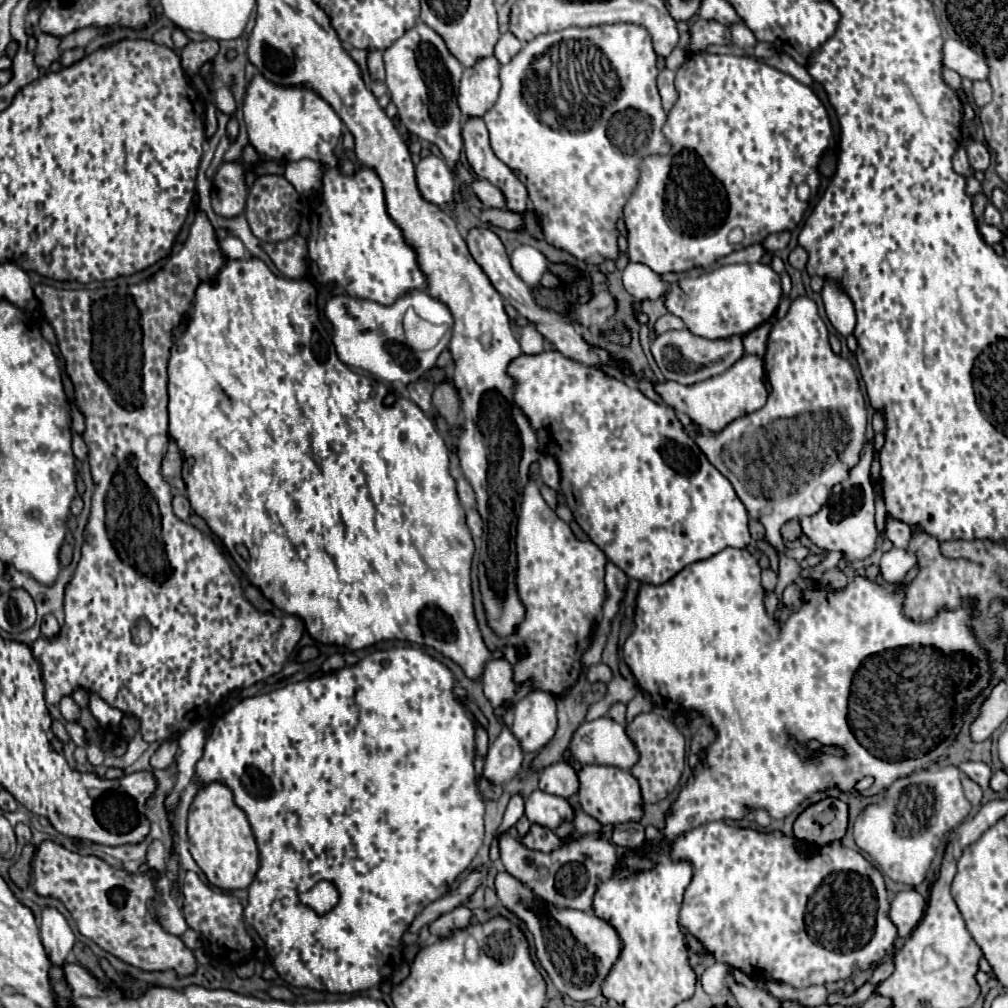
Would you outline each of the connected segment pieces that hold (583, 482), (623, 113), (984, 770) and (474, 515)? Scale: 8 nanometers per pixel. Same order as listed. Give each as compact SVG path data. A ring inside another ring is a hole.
M559 351L541 353L541 355L535 355L535 357L521 355L509 365L509 375L515 377L515 381L517 381L517 385L515 385L515 403L527 415L533 429L537 431L541 451L545 449L545 451L553 453L557 457L557 461L559 461L559 467L561 467L561 493L565 495L567 505L573 511L575 521L589 535L589 539L597 547L601 547L601 551L605 551L605 555L617 567L621 567L631 579L637 579L641 583L659 585L659 583L665 583L671 577L675 577L689 563L709 559L711 555L723 551L725 547L747 547L749 545L751 535L749 535L749 525L747 525L749 523L747 509L743 507L737 493L733 491L733 485L707 461L707 457L699 451L695 441L683 431L683 425L679 423L679 419L675 417L675 411L669 405L655 403L655 401L647 399L639 389L631 389L625 383L621 383L621 381L617 381L613 377L607 377L605 373L601 373L595 367L585 367L585 365L581 365L577 361L571 361L571 359L563 357Z
M613 23L613 25L597 25L597 27L587 27L587 29L583 29L583 27L569 27L569 29L563 29L563 31L557 31L557 33L547 33L547 35L539 35L539 37L537 37L537 39L535 39L535 41L529 41L529 43L525 43L525 45L523 45L523 49L521 49L521 51L519 51L519 53L517 53L517 55L515 55L515 57L513 57L513 59L511 59L511 61L509 61L509 63L507 63L507 65L503 65L503 67L501 67L501 73L499 73L499 77L501 77L501 95L499 95L499 99L497 99L497 101L495 101L495 105L493 105L493 107L491 107L491 109L489 109L489 111L487 111L487 113L485 113L485 115L483 115L483 121L485 121L485 123L487 123L487 129L489 129L489 135L491 135L491 147L493 147L493 151L495 151L495 155L497 155L497 157L499 157L499 159L501 159L501 161L503 161L503 163L505 163L505 165L507 165L507 167L509 167L509 169L513 169L513 171L517 171L517 173L523 173L523 175L525 175L525 179L527 179L527 183L525 183L525 185L527 185L527 191L529 191L529 201L531 201L531 205L533 205L533 211L535 211L535 215L537 215L537 219L539 219L539 223L541 223L541 227L543 227L543 233L545 233L545 239L547 239L547 241L549 241L549 243L551 243L551 245L553 245L553 247L559 247L559 249L565 249L565 251L569 251L569 253L573 253L573 255L575 255L575 257L577 257L577 259L581 259L581 261L589 261L589 263L603 263L603 261L605 261L605 259L617 259L617 253L619 253L619 249L617 249L617 231L615 231L615 223L617 223L617 219L619 219L619 217L621 217L621 215L623 215L623 205L625 205L625 203L627 203L627 199L629 199L629 195L631 195L631 191L633 191L633 187L635 187L635 183L637 183L637 179L639 179L639 163L641 163L641 159L645 159L645 157L649 157L649 155L655 155L655 153L661 153L661 155L665 155L665 151L669 151L669 141L667 141L667 139L665 139L665 135L663 135L663 133L661 133L661 127L663 127L663 125L665 125L665 119L667 119L667 115L665 115L665 111L663 111L663 107L661 107L661 95L659 95L659 91L657 91L657 75L659 75L659 71L657 71L657 65L655 65L655 63L657 63L657 55L655 55L655 51L653 51L653 43L651 43L651 39L649 39L649 31L645 31L645 27L637 27L637 25L635 25L635 23ZM561 39L587 39L587 41L589 41L589 43L591 43L591 49L595 49L595 51L597 51L597 53L595 53L595 55L591 55L591 49L589 49L589 47L587 47L587 45L589 45L589 43L581 43L581 45L583 45L583 47L577 47L577 45L575 45L575 41L563 41L563 43L559 43L559 41L561 41ZM551 45L553 45L553 47L555 47L555 51L553 51L553 49L551 49L551 55L547 55L547 57L545 57L545 55L543 55L543 57L537 57L537 55L541 55L541 51L549 51L549 47L551 47ZM599 55L605 55L605 59L607 59L607 63L611 63L611 73L605 73L605 71L603 71L603 67L601 67L601 65L599 65L599 63L601 63L601 61L599 61ZM543 59L549 59L549 69L547 69L547 71L545 71L545 69L543 69L543 65L545 65L545 63L541 63L541 61L543 61ZM521 79L525 79L525 85L523 85L523 97L525 97L525 99L527 99L527 103L529 103L529 105L531 105L531 107L525 107L525 99L521 99Z
M961 763L959 765L961 773L969 779L973 779L977 785L981 785L983 789L989 787L989 779L991 779L991 769L985 763Z
M475 509L467 511L467 527L469 527L469 531L471 531L473 537L481 537L483 523L481 523L481 517L479 517L479 513Z

